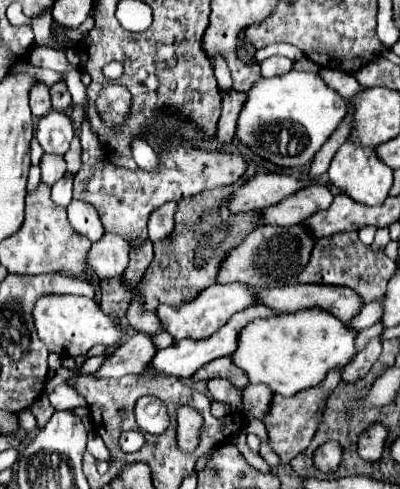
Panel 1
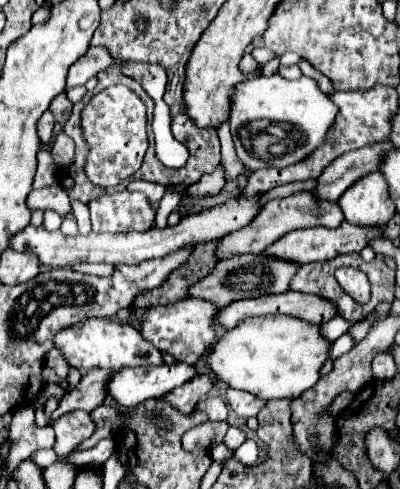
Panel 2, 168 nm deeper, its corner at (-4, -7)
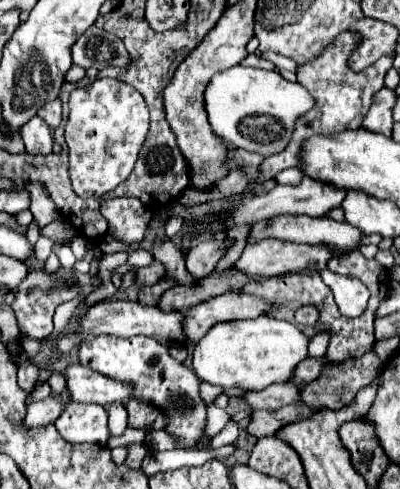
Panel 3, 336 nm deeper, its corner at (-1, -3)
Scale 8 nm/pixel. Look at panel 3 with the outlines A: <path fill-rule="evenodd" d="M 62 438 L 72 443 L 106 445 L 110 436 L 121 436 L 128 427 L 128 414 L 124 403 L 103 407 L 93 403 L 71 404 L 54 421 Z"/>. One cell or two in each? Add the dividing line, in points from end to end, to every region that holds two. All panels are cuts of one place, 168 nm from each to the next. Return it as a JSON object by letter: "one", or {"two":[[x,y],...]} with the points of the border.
{"A":{"two":[[106,407],[107,430],[110,435]]}}

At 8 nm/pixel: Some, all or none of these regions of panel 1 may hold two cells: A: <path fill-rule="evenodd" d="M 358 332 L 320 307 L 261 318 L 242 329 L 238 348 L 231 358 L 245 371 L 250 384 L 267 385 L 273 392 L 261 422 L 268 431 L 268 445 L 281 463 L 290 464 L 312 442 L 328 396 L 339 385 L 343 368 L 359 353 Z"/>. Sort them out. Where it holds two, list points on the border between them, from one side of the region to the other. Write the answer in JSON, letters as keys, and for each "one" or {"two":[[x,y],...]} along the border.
{"A":{"two":[[342,368],[331,371],[320,383],[295,392],[291,396],[273,393]]}}

